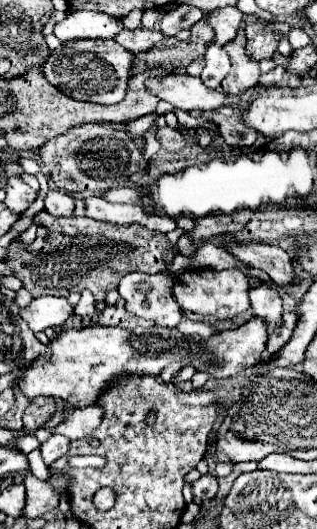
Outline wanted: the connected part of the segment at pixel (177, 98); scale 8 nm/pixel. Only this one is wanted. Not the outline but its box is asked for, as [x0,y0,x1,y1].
[146,73,226,111]

